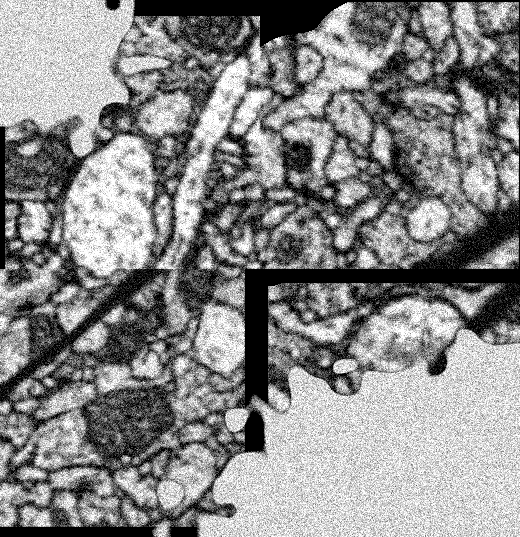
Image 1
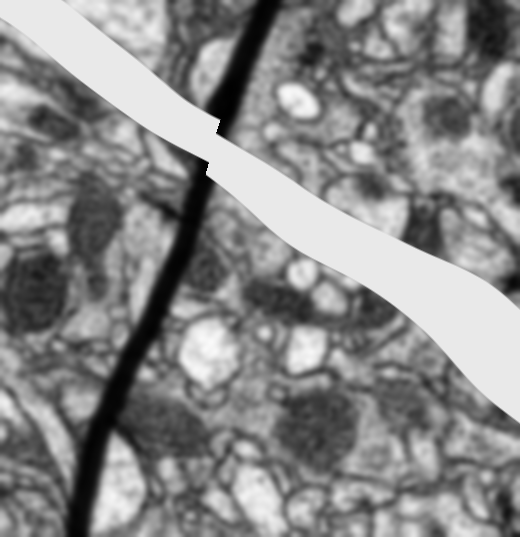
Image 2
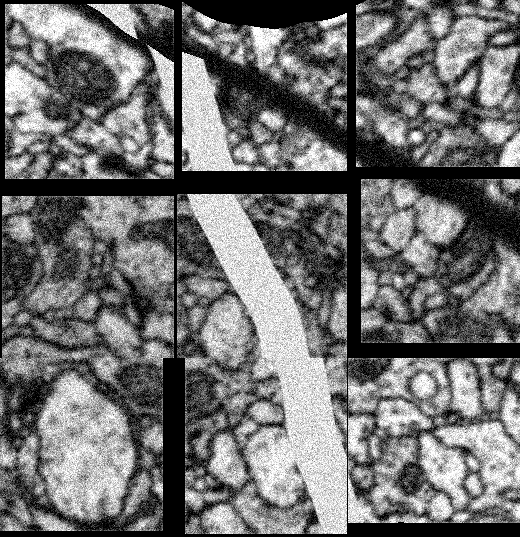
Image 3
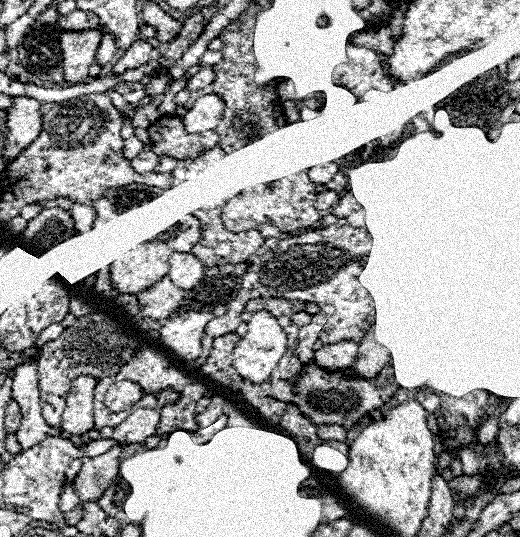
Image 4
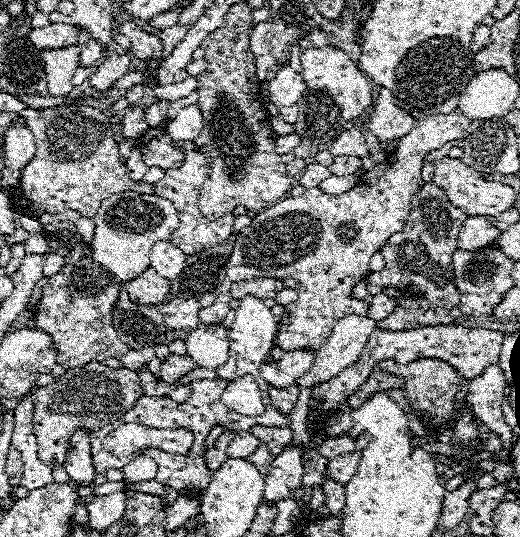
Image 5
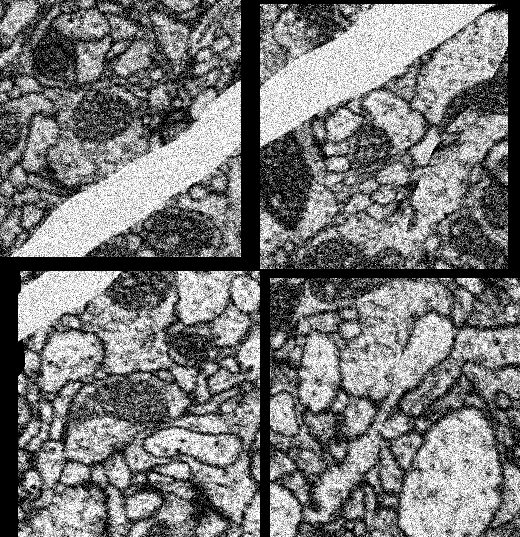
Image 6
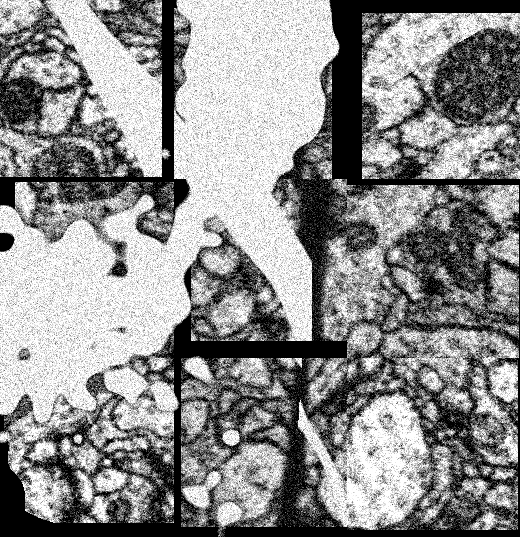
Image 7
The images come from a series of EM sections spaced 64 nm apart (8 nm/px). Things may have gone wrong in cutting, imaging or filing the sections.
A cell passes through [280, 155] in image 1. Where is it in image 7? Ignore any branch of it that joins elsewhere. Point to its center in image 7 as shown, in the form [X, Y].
[59, 111]

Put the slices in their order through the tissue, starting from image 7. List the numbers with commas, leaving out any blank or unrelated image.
7, 6, 5, 4, 3, 2, 1

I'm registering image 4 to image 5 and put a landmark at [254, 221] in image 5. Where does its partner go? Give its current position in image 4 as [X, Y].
[279, 245]

